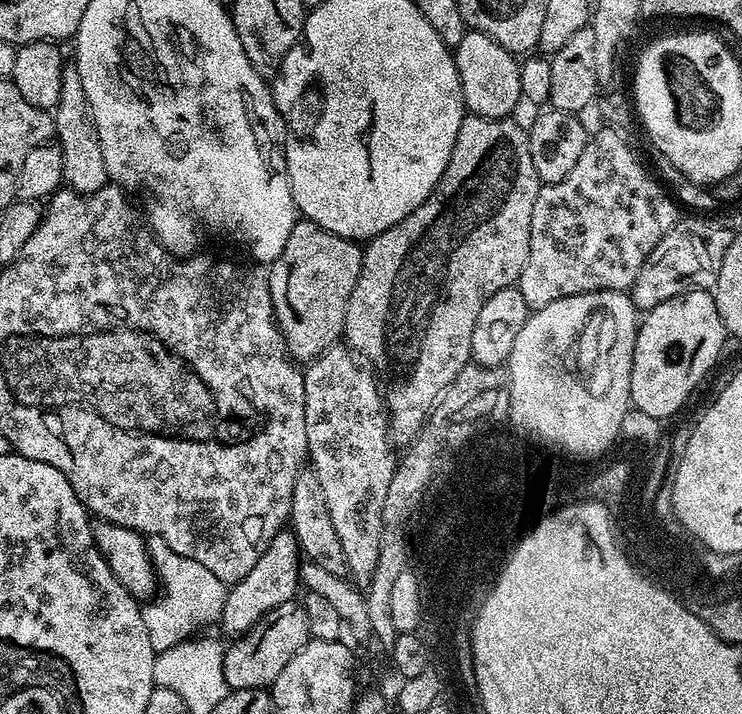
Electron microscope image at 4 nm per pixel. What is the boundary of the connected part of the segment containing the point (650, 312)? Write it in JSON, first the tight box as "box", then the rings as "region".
{"box":[630,290,726,422],"region":[[[697,290],[695,292],[683,292],[681,296],[675,296],[670,298],[666,302],[662,302],[658,306],[647,309],[646,315],[648,316],[639,321],[636,329],[636,345],[634,346],[634,354],[632,355],[632,369],[630,370],[630,394],[632,395],[631,407],[638,411],[642,411],[643,414],[648,414],[651,418],[659,420],[661,422],[667,421],[667,416],[672,416],[684,403],[688,400],[688,395],[699,386],[704,380],[704,375],[711,370],[716,364],[716,359],[720,356],[720,347],[724,344],[724,338],[726,339],[726,331],[722,318],[719,317],[718,308],[715,306],[715,298],[713,293],[708,290]]]}

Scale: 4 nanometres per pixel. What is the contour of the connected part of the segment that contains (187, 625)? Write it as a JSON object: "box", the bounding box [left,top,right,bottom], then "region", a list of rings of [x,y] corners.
{"box":[141,535,228,654],"region":[[[152,535],[147,537],[145,544],[162,592],[153,605],[145,603],[141,612],[150,644],[159,654],[189,640],[196,633],[203,631],[200,629],[210,624],[215,625],[225,605],[228,586],[200,562],[175,553],[164,538]]]}

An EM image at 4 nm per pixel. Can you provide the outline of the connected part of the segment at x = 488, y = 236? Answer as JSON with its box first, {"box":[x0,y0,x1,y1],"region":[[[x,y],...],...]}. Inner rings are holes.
{"box":[343,115,542,442],"region":[[[465,115],[462,126],[458,126],[458,138],[454,142],[450,162],[442,178],[426,198],[426,202],[422,202],[418,210],[402,218],[402,222],[390,226],[390,230],[372,237],[364,248],[362,270],[358,274],[358,282],[354,282],[354,294],[350,294],[348,299],[343,339],[357,357],[367,361],[371,371],[375,373],[382,385],[382,395],[388,409],[388,427],[393,441],[411,442],[419,434],[420,428],[431,414],[440,396],[471,361],[470,337],[474,334],[474,321],[482,311],[482,306],[486,306],[486,298],[490,298],[490,294],[498,294],[498,290],[513,287],[519,281],[522,270],[526,266],[526,258],[530,254],[530,217],[534,214],[534,198],[538,198],[542,185],[534,170],[534,161],[530,159],[530,146],[525,125],[515,124],[514,121],[515,119],[512,118],[491,120],[485,116]]]}

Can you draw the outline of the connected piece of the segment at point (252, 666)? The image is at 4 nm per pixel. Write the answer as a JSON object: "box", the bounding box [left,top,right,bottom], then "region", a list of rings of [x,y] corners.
{"box":[224,599,309,689],"region":[[[295,599],[274,606],[249,632],[235,637],[224,649],[225,680],[229,689],[267,689],[282,674],[286,662],[294,658],[309,642],[306,610]]]}

